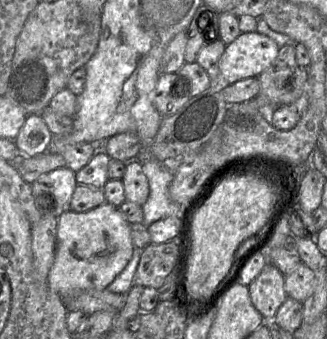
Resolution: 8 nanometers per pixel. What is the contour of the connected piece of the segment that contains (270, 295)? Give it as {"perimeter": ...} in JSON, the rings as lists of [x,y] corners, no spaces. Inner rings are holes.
{"perimeter":[[[267,263],[248,286],[254,307],[265,320],[272,320],[287,299],[285,275],[272,263]]]}

